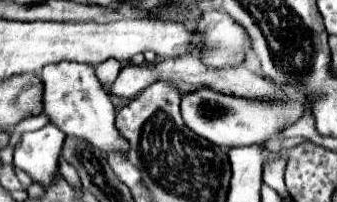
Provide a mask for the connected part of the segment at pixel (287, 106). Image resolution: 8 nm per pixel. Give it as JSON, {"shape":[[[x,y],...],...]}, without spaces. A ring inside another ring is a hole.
{"shape":[[[282,87],[282,89],[284,89],[284,101],[280,101],[280,103],[238,99],[238,97],[220,95],[210,89],[186,93],[186,95],[182,95],[182,107],[180,107],[182,119],[196,135],[208,139],[214,145],[240,147],[240,145],[264,143],[272,133],[278,133],[284,125],[294,123],[300,117],[302,107],[306,105],[304,95],[298,93],[294,87]]]}

